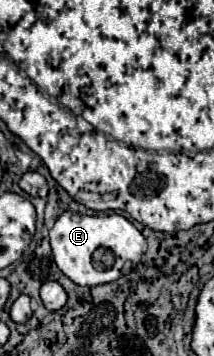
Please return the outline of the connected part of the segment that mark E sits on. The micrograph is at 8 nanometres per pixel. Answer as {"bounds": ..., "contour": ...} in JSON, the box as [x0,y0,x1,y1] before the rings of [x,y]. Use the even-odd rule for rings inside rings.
{"bounds":[49,212,147,286],"contour":[[[65,212],[51,228],[49,238],[57,268],[79,286],[99,286],[129,274],[139,264],[139,252],[143,256],[147,248],[143,234],[121,214],[81,216],[75,212]]]}

